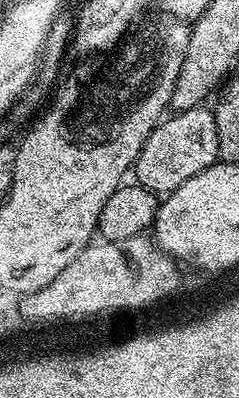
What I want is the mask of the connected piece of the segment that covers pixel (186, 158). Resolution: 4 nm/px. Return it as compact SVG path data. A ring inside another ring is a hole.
M201 105L173 114L156 124L156 128L146 137L146 145L138 153L134 164L135 182L147 191L167 193L178 189L182 181L190 181L202 169L213 167L220 159L218 149L218 129L216 117L207 106Z

